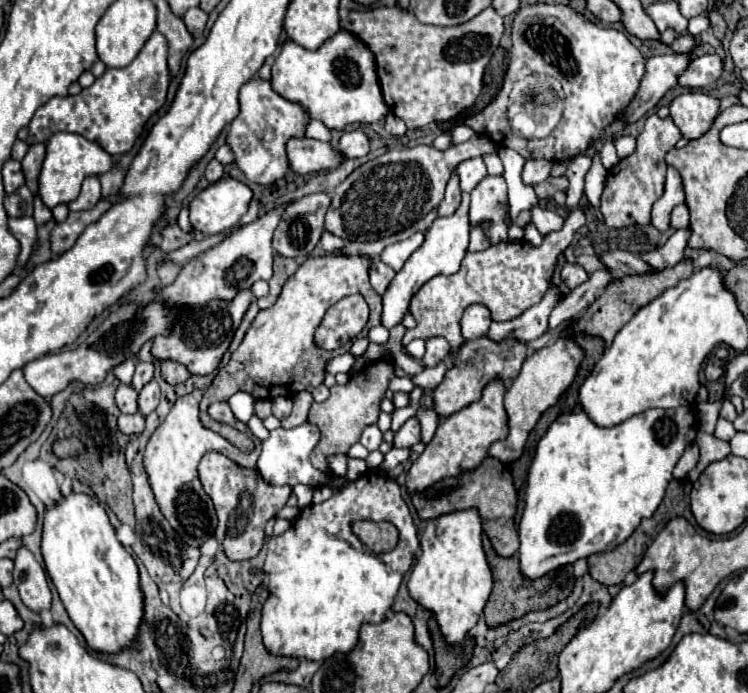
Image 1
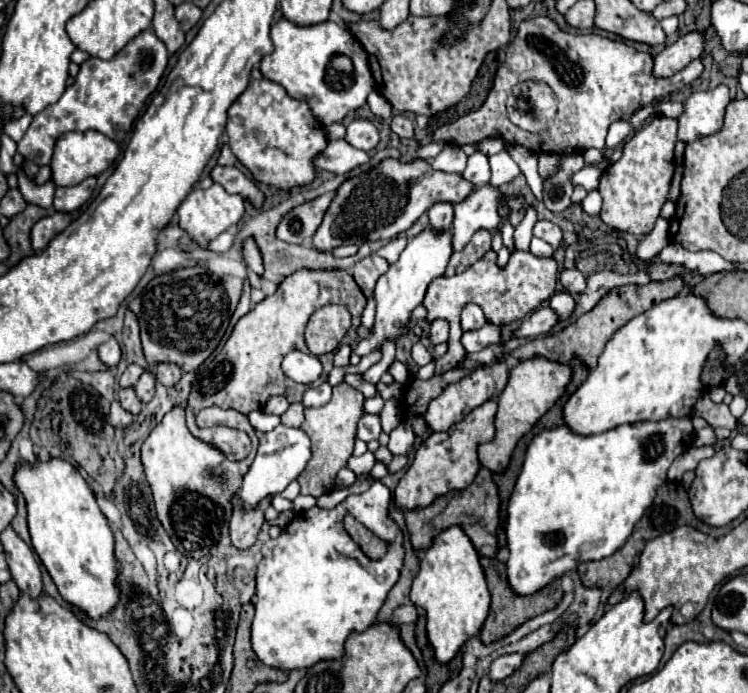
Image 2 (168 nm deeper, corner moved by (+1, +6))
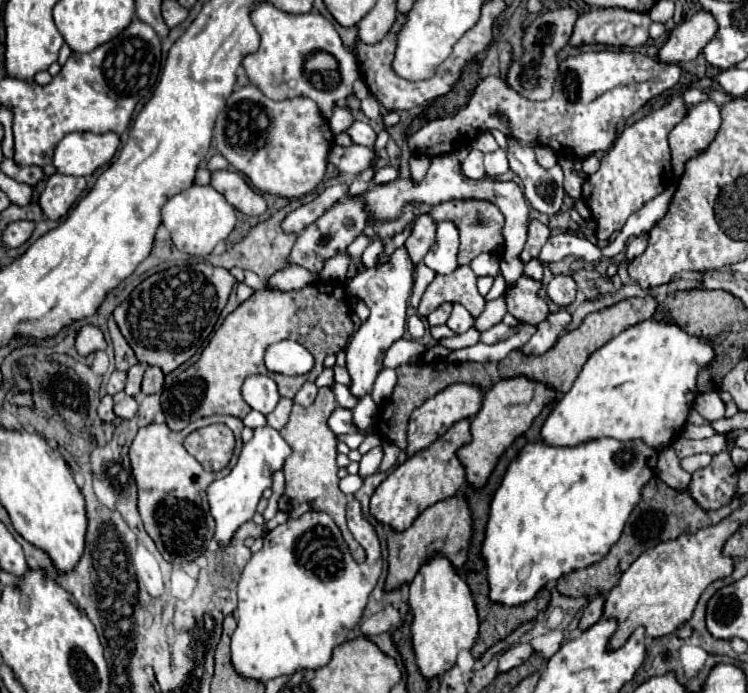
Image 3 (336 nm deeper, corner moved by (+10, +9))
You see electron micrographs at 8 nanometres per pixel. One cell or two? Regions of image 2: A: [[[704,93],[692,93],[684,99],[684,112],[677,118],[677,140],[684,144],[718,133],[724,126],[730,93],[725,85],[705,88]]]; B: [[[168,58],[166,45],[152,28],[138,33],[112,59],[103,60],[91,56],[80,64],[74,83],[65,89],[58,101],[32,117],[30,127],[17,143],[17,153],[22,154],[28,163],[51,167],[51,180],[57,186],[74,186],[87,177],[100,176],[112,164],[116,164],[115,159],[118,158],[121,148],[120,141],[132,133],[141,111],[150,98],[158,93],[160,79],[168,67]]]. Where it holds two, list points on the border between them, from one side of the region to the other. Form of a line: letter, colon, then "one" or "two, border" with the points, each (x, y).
A: one
B: two, border (119, 144), (109, 136), (93, 129), (64, 132), (55, 142), (49, 165)

